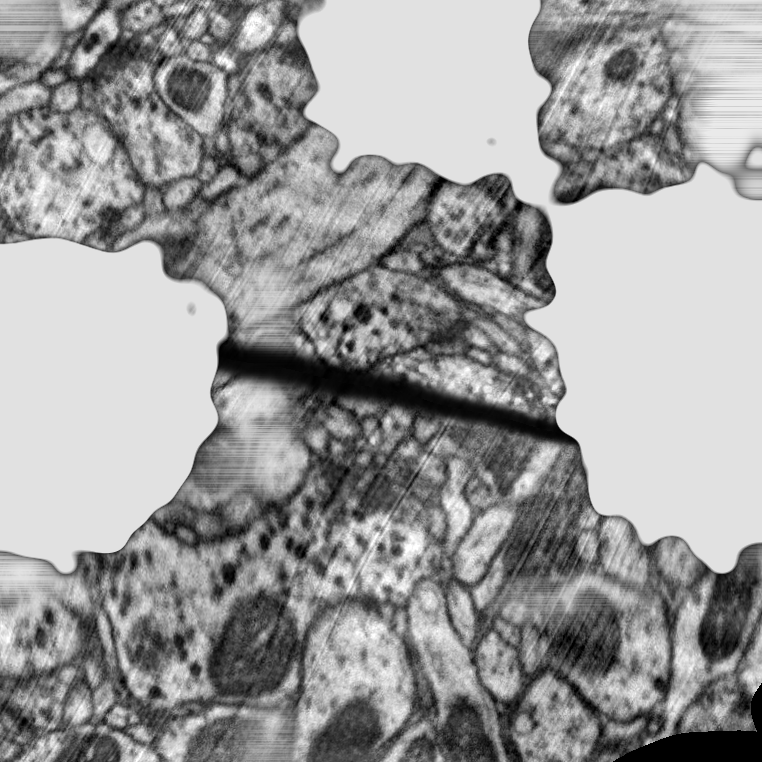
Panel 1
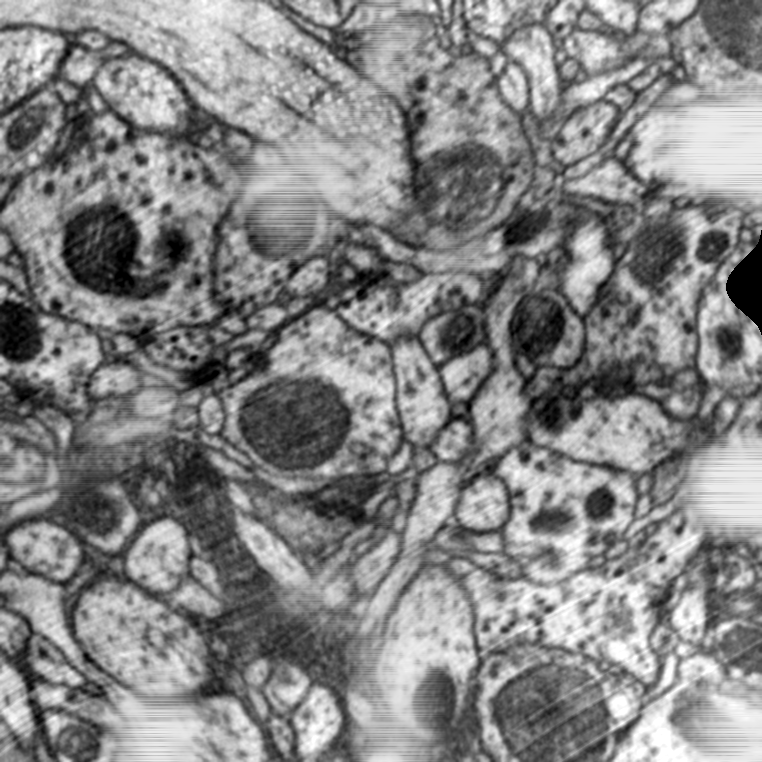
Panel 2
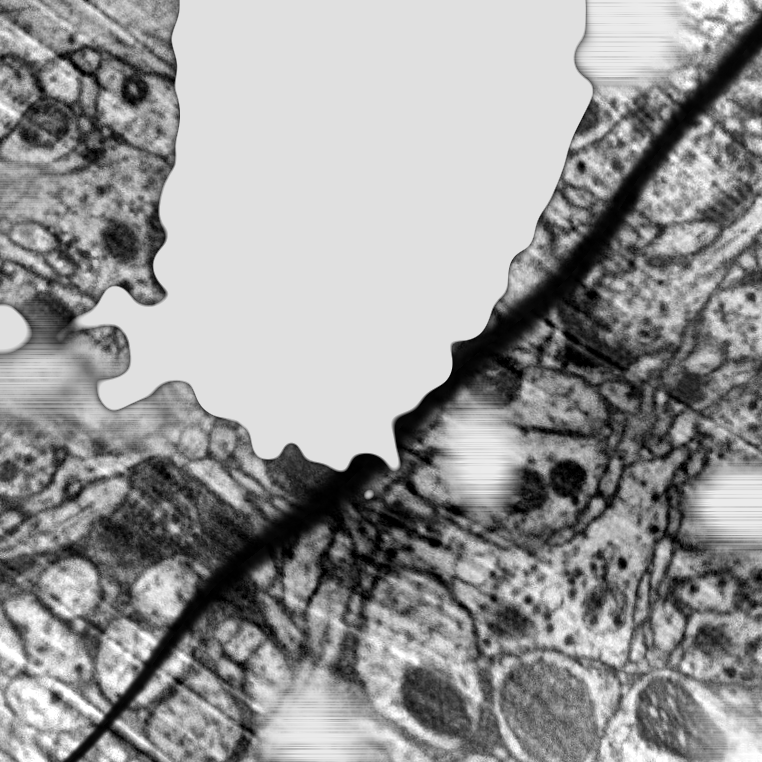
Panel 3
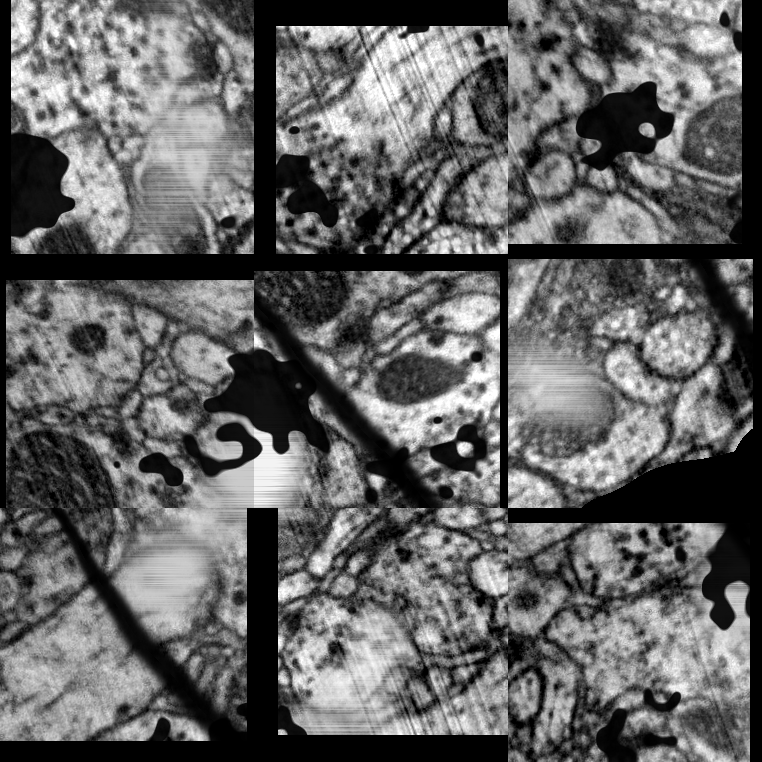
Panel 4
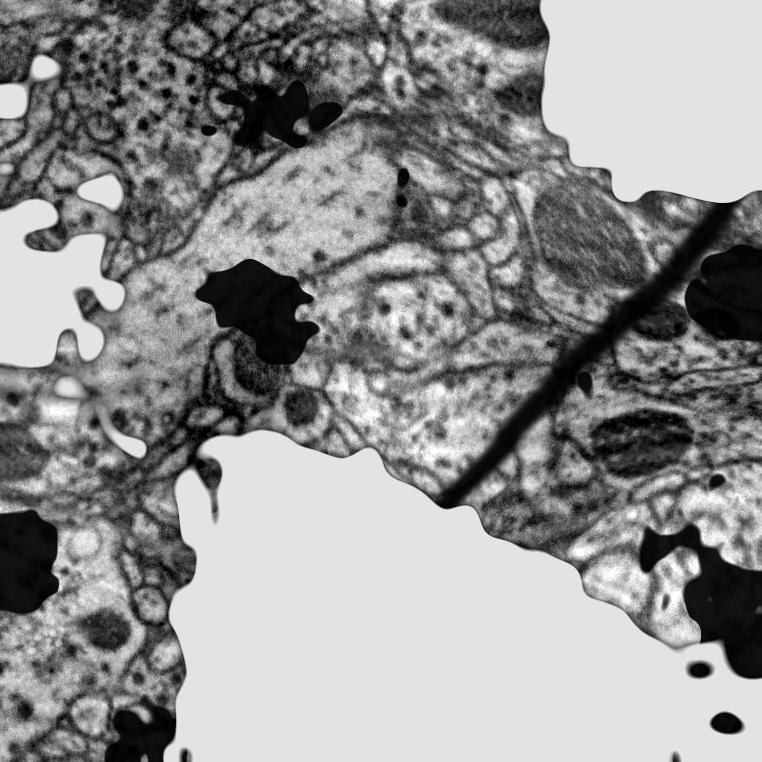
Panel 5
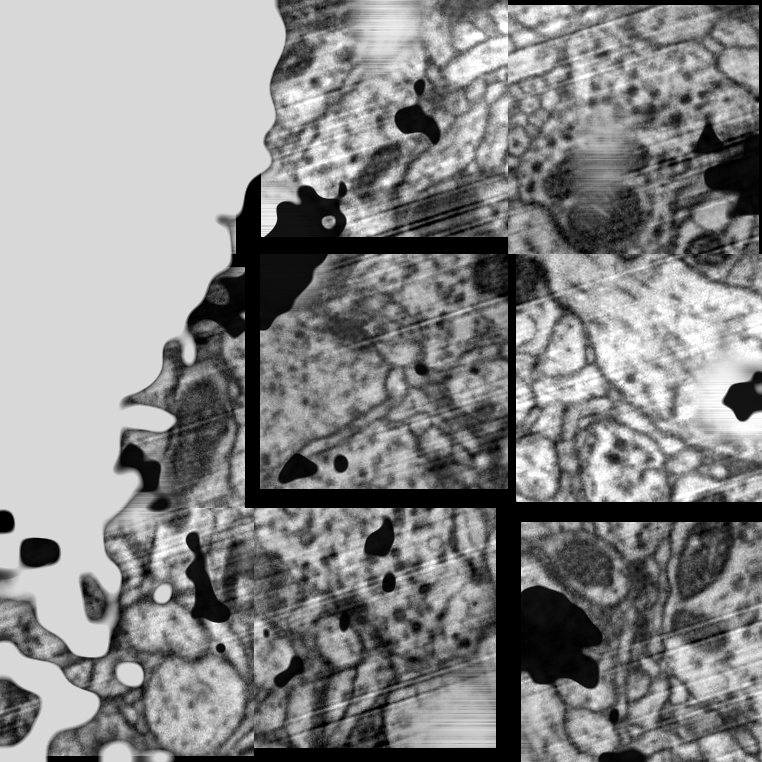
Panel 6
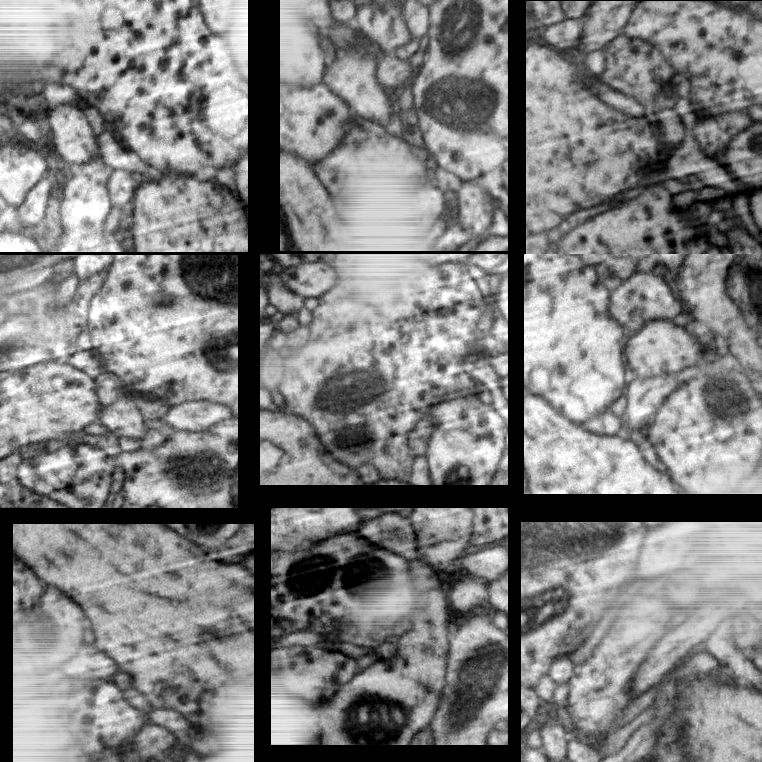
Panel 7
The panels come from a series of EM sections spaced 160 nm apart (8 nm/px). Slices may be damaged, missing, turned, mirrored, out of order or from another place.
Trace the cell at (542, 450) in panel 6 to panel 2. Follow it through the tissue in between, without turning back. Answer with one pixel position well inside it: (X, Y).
(455, 443)

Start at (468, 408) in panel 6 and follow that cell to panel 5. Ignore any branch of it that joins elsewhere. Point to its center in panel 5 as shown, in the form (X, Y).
(296, 416)

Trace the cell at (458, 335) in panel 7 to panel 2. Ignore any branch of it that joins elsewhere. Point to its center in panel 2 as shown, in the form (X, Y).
(580, 137)

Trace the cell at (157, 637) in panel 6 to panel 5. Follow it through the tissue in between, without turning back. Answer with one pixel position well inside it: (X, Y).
(613, 580)

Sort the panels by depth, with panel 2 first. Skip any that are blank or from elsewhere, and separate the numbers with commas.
2, 3, 1, 4, 5, 7, 6

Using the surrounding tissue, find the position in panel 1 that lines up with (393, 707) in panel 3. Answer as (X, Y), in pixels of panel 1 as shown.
(395, 712)

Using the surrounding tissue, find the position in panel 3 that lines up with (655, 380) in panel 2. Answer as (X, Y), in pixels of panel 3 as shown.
(625, 373)

